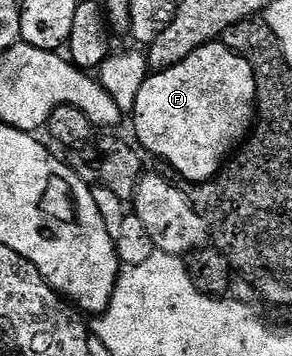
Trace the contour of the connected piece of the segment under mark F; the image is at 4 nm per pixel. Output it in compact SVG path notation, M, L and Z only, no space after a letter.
M222 41L197 48L197 52L181 60L181 64L148 73L145 84L141 84L141 92L137 92L133 111L134 141L148 155L151 153L168 162L187 184L208 182L223 169L232 151L248 137L251 121L256 121L255 86L255 67L241 55L234 54Z

